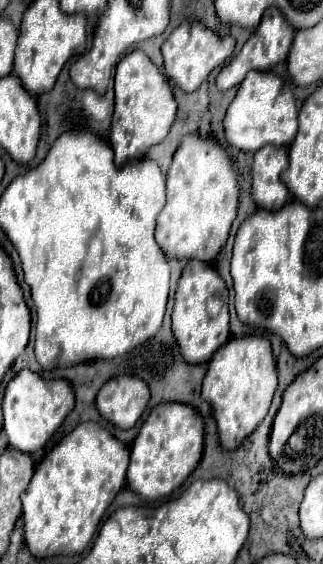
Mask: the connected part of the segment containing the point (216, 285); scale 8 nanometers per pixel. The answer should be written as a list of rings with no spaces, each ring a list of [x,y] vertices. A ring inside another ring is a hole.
[[[190,260],[182,270],[172,310],[172,332],[188,364],[202,364],[228,342],[228,290],[220,274],[206,262]]]

